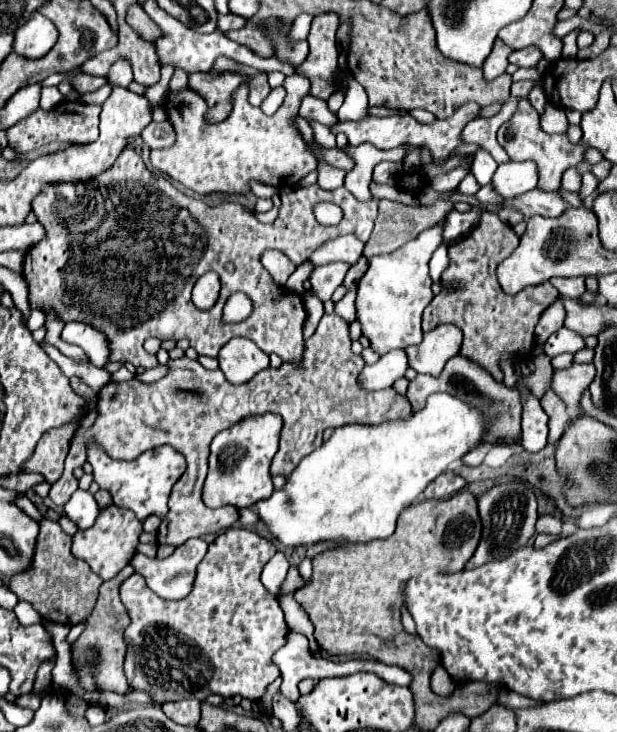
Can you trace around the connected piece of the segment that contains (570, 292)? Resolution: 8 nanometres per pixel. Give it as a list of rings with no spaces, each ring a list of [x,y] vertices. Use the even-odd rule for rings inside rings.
[[[553,278],[551,284],[559,290],[559,296],[577,300],[585,292],[585,278]]]

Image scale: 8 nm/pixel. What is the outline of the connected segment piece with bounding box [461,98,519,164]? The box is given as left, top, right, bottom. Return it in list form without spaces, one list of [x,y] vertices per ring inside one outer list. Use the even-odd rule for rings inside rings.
[[[509,98],[507,104],[503,104],[503,108],[499,110],[499,114],[495,114],[491,118],[475,118],[473,122],[469,122],[467,128],[463,128],[461,140],[481,144],[485,150],[489,150],[489,154],[497,160],[497,164],[509,162],[509,156],[495,140],[495,134],[497,134],[499,126],[503,122],[507,122],[507,118],[511,118],[511,114],[517,108],[517,102],[519,102],[519,98]]]

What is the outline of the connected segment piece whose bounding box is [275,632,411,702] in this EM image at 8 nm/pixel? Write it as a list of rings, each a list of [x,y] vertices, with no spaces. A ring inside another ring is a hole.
[[[289,632],[287,634],[287,642],[275,652],[275,664],[279,666],[281,670],[281,676],[283,676],[283,684],[281,684],[281,694],[285,698],[289,698],[291,702],[295,702],[299,698],[299,690],[297,690],[297,684],[303,680],[303,678],[313,678],[313,680],[323,680],[323,678],[337,678],[337,676],[351,676],[351,674],[357,674],[357,672],[373,672],[377,674],[379,678],[383,678],[385,682],[389,684],[397,684],[397,686],[407,686],[409,684],[409,674],[397,666],[389,666],[389,664],[383,664],[379,660],[347,660],[347,662],[331,662],[331,660],[325,660],[321,656],[313,656],[307,648],[307,638],[303,634],[297,634],[297,632]]]

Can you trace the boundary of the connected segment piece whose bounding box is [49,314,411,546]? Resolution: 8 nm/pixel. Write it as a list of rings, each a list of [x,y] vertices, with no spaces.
[[[325,314],[315,334],[305,342],[305,354],[299,366],[291,368],[289,364],[283,364],[277,370],[261,370],[241,386],[229,384],[221,370],[205,370],[197,360],[189,358],[169,360],[169,372],[155,384],[141,384],[135,380],[105,384],[99,392],[99,418],[91,428],[75,430],[63,476],[51,484],[49,498],[63,506],[63,502],[67,502],[67,498],[71,498],[71,494],[77,490],[73,470],[85,464],[87,438],[105,442],[105,452],[117,460],[133,460],[145,450],[167,444],[185,456],[187,470],[173,486],[169,512],[161,520],[157,542],[181,546],[189,538],[227,530],[239,518],[239,512],[235,512],[231,506],[213,510],[203,506],[201,500],[201,488],[207,474],[209,444],[221,430],[227,430],[251,416],[261,416],[267,412],[279,414],[283,418],[283,428],[278,451],[271,463],[271,472],[289,474],[303,456],[321,446],[325,428],[337,428],[343,424],[383,424],[411,416],[407,398],[395,394],[393,388],[379,392],[359,390],[357,376],[363,368],[363,360],[351,352],[351,338],[347,328],[349,324],[345,324],[345,320],[341,320],[337,314]]]

